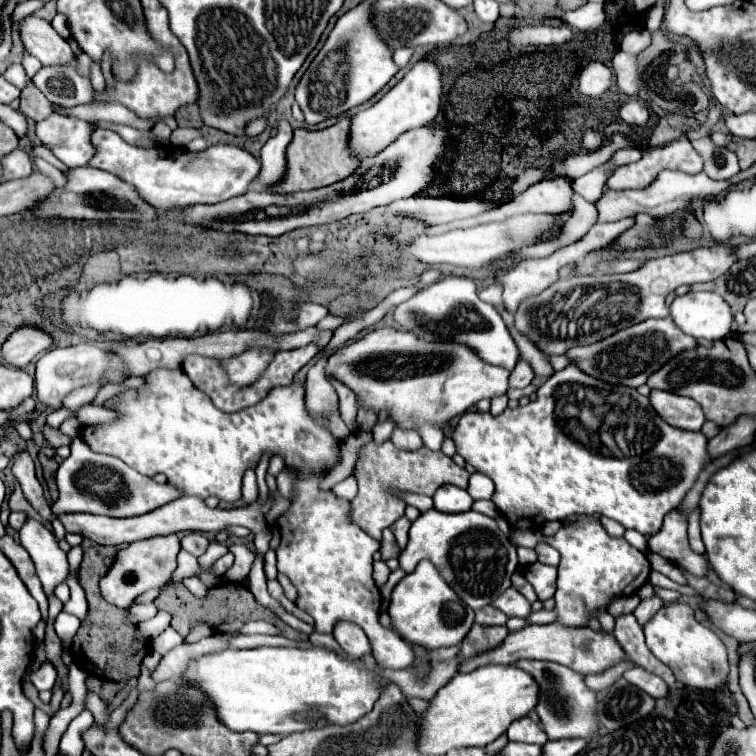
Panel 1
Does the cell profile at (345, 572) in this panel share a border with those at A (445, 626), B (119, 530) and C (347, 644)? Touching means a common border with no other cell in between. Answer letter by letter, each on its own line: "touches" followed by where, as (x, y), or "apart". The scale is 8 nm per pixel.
A: touches (399, 634)
B: touches (194, 495)
C: touches (358, 626)

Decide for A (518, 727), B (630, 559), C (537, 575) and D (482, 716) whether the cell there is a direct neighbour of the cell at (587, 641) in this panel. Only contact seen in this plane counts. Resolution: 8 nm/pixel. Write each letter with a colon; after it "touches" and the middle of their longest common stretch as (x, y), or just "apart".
A: apart
B: touches (570, 626)
C: apart
D: touches (486, 664)

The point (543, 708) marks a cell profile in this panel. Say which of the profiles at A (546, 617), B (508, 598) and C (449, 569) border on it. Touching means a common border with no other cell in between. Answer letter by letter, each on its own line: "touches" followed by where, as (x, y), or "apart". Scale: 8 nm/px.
A: apart
B: apart
C: apart

